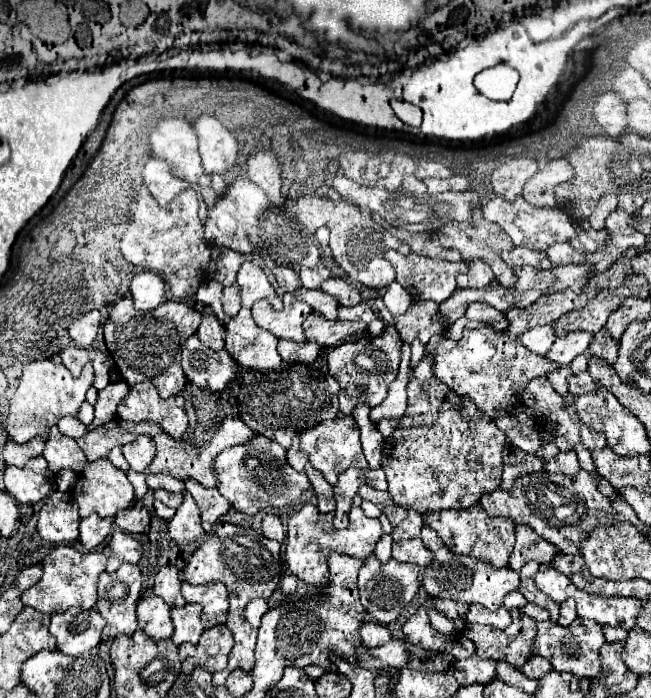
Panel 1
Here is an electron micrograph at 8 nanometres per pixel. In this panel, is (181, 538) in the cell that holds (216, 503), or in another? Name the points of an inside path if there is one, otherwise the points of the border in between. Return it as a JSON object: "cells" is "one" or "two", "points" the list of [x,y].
{"cells":"two","points":[[185,491],[188,491],[194,497],[194,500],[198,505],[201,514],[201,525],[205,532]]}

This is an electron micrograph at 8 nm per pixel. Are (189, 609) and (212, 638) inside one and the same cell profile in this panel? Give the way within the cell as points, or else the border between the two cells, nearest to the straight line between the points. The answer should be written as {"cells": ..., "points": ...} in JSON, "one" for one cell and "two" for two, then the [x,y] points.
{"cells":"two","points":[[178,647],[181,646],[183,643],[190,643],[196,645],[199,642],[200,636],[202,635],[202,632],[205,629]]}

